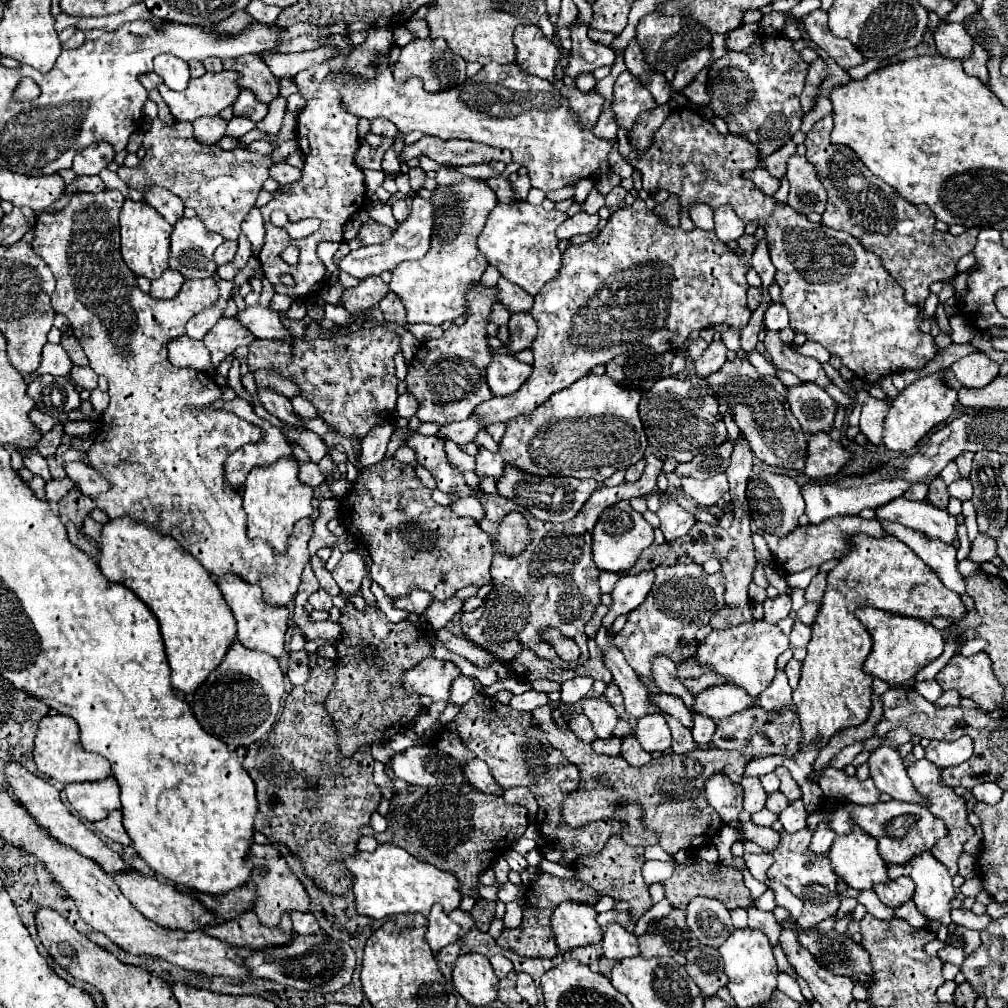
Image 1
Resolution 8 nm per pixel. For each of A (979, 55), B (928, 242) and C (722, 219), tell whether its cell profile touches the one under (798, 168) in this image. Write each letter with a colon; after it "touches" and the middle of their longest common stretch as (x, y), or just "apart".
A: apart
B: touches (820, 181)
C: apart

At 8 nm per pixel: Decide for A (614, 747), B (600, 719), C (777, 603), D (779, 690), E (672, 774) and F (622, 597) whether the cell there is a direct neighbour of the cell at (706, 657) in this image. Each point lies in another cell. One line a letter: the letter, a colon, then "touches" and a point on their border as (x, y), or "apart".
A: apart
B: apart
C: touches (768, 622)
D: touches (768, 684)
E: apart
F: apart

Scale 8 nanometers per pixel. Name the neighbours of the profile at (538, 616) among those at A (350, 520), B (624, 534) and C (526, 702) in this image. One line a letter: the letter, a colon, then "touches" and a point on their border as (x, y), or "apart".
A: touches (520, 552)
B: touches (591, 545)
C: apart

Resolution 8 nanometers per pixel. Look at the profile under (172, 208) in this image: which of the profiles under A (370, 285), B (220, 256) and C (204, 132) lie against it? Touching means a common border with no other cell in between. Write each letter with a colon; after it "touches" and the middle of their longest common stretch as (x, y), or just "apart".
A: apart
B: apart
C: apart

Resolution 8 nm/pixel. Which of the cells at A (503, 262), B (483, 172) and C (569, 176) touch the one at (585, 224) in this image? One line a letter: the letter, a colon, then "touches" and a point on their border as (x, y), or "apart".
A: touches (556, 230)
B: apart
C: apart

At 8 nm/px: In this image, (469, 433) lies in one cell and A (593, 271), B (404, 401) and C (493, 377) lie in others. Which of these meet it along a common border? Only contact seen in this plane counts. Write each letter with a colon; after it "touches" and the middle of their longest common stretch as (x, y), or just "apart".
A: touches (477, 420)
B: apart
C: apart

